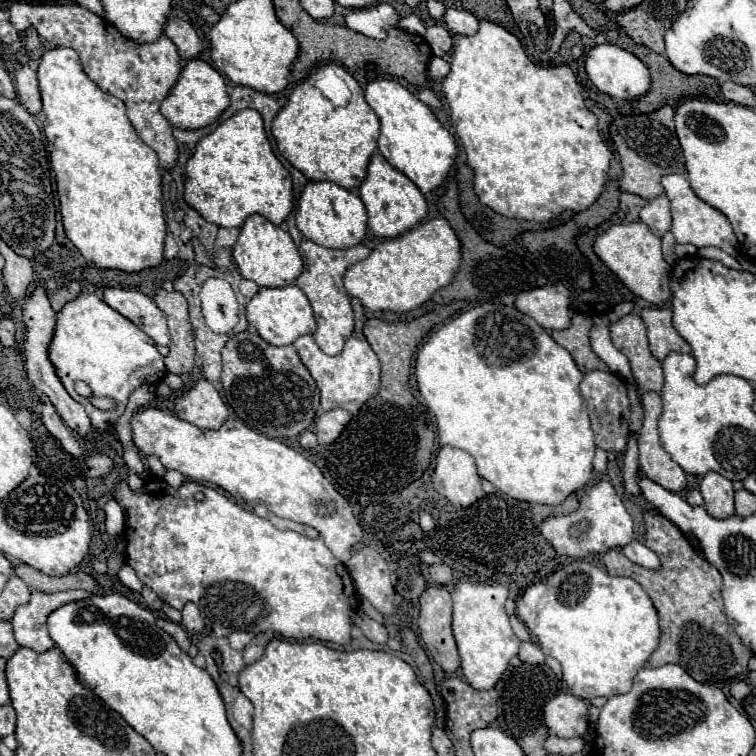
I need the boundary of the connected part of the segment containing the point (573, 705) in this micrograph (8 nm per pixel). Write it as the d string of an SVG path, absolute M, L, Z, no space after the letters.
M560 693L544 705L544 723L560 739L580 737L588 729L588 707L582 699Z

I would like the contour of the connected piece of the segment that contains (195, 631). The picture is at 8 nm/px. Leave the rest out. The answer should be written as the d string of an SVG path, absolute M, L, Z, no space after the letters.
M188 603L184 609L182 609L182 625L184 629L190 633L190 635L200 635L202 629L204 629L204 621L200 617L200 611L194 603Z

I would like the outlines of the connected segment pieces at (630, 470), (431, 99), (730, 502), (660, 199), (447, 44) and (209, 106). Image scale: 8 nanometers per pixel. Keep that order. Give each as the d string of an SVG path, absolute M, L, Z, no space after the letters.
M630 433L628 439L628 447L624 453L624 467L622 467L622 475L624 475L624 487L628 493L638 495L638 485L636 485L636 471L638 471L638 439L636 433Z
M426 87L426 89L422 89L422 91L418 93L418 97L420 97L420 101L424 101L428 107L432 107L432 109L442 109L442 105L440 105L438 97L434 95L432 87Z
M706 473L700 479L700 493L704 497L704 509L716 517L726 519L734 515L734 489L732 481L722 477L720 473Z
M658 195L656 199L648 201L646 207L642 207L642 211L640 211L640 221L644 221L656 237L662 237L670 229L670 201L668 201L668 197Z
M442 23L428 25L424 39L426 39L426 43L430 45L430 49L436 57L444 57L452 49L452 37Z
M190 59L184 65L176 85L170 89L170 93L162 101L160 113L170 121L172 127L200 129L200 127L206 127L206 125L214 123L220 117L220 113L228 107L228 103L230 103L230 97L226 93L224 77L214 67L210 67L206 61Z

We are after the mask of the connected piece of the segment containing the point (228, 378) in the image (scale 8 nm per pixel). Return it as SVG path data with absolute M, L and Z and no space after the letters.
M252 331L230 335L230 339L226 341L222 349L222 377L220 379L224 387L224 399L234 409L234 413L248 427L272 439L298 437L314 423L314 417L320 409L320 391L316 387L316 381L312 379L308 369L300 363L294 345L274 347L274 345L268 345L258 333L252 333Z

